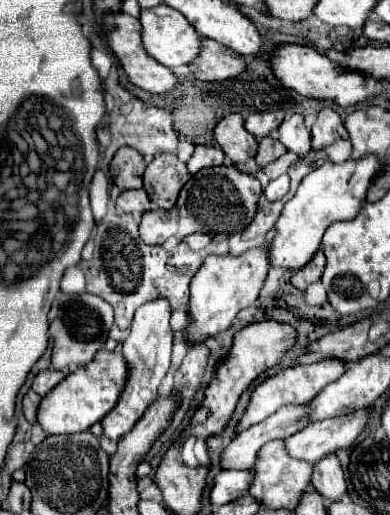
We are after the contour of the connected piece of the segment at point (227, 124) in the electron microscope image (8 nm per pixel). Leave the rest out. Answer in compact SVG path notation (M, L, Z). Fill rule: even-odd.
M227 114L215 126L215 142L221 146L227 160L233 164L245 162L257 152L257 138L247 132L241 114Z

